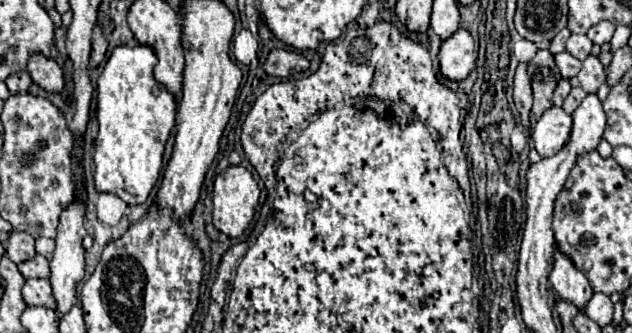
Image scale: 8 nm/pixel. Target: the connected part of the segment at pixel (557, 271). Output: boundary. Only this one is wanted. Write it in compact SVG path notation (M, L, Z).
M556 250L554 270L550 274L550 286L554 288L560 300L570 302L580 310L586 308L586 304L594 294L594 290L588 284L588 278L566 256L560 256L558 250Z

